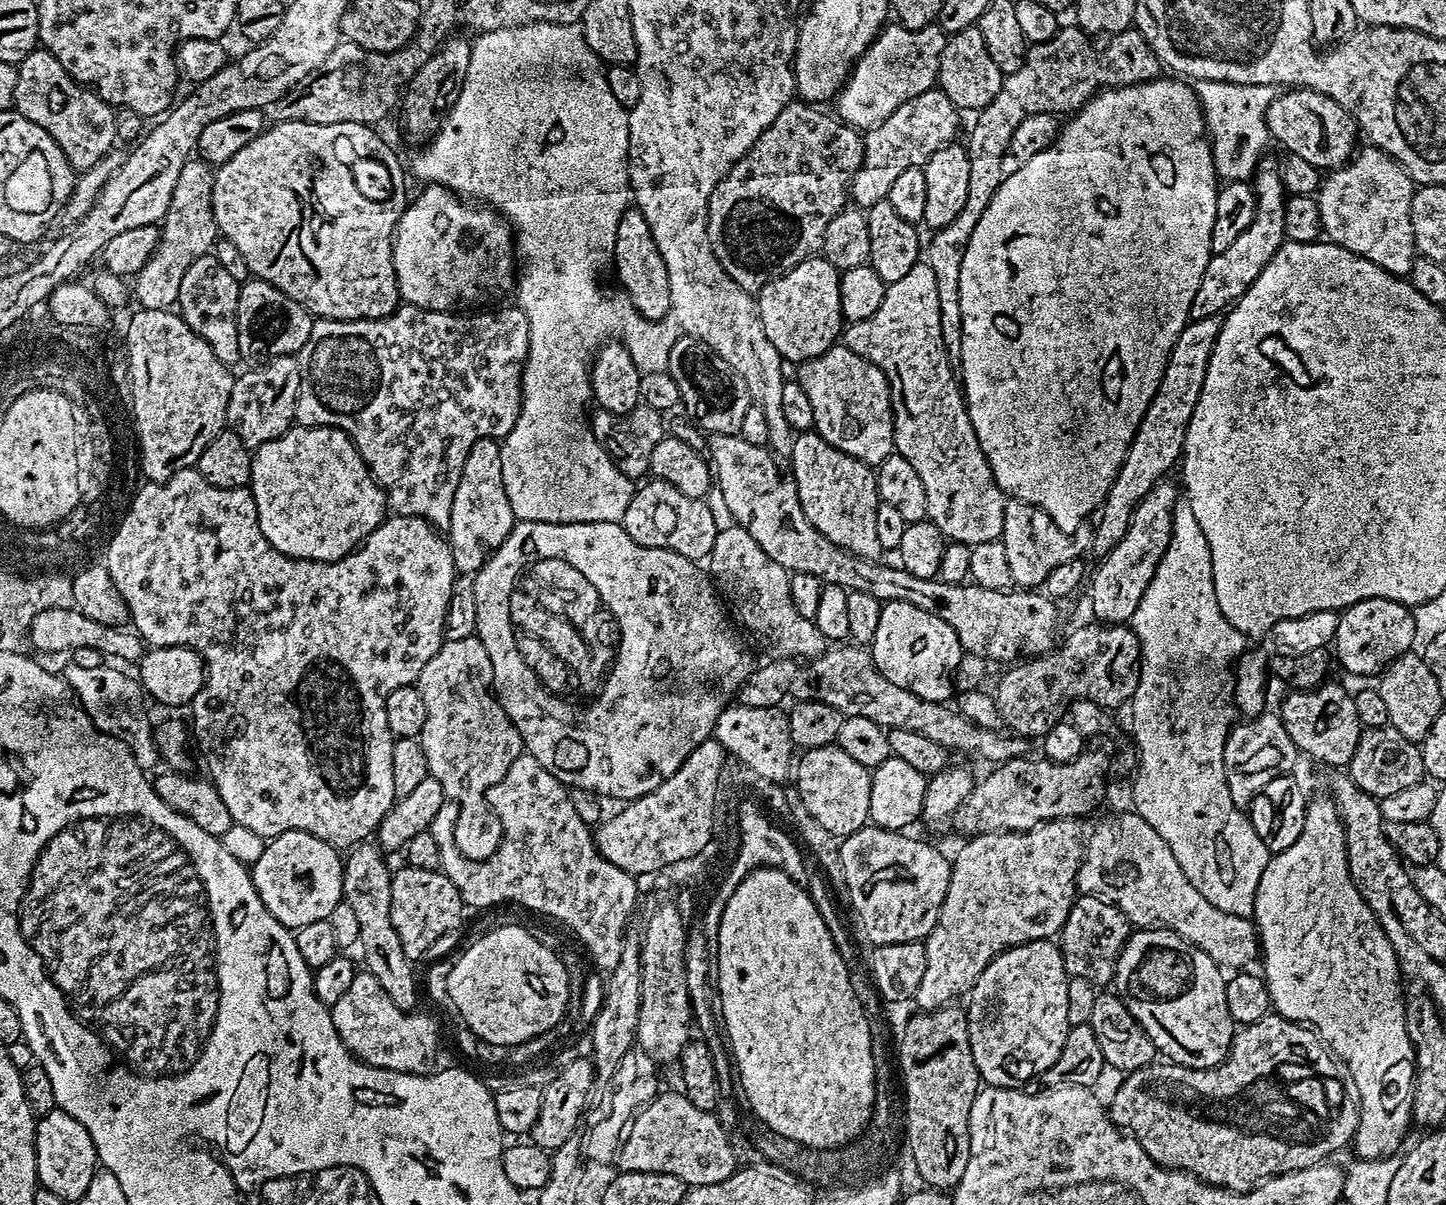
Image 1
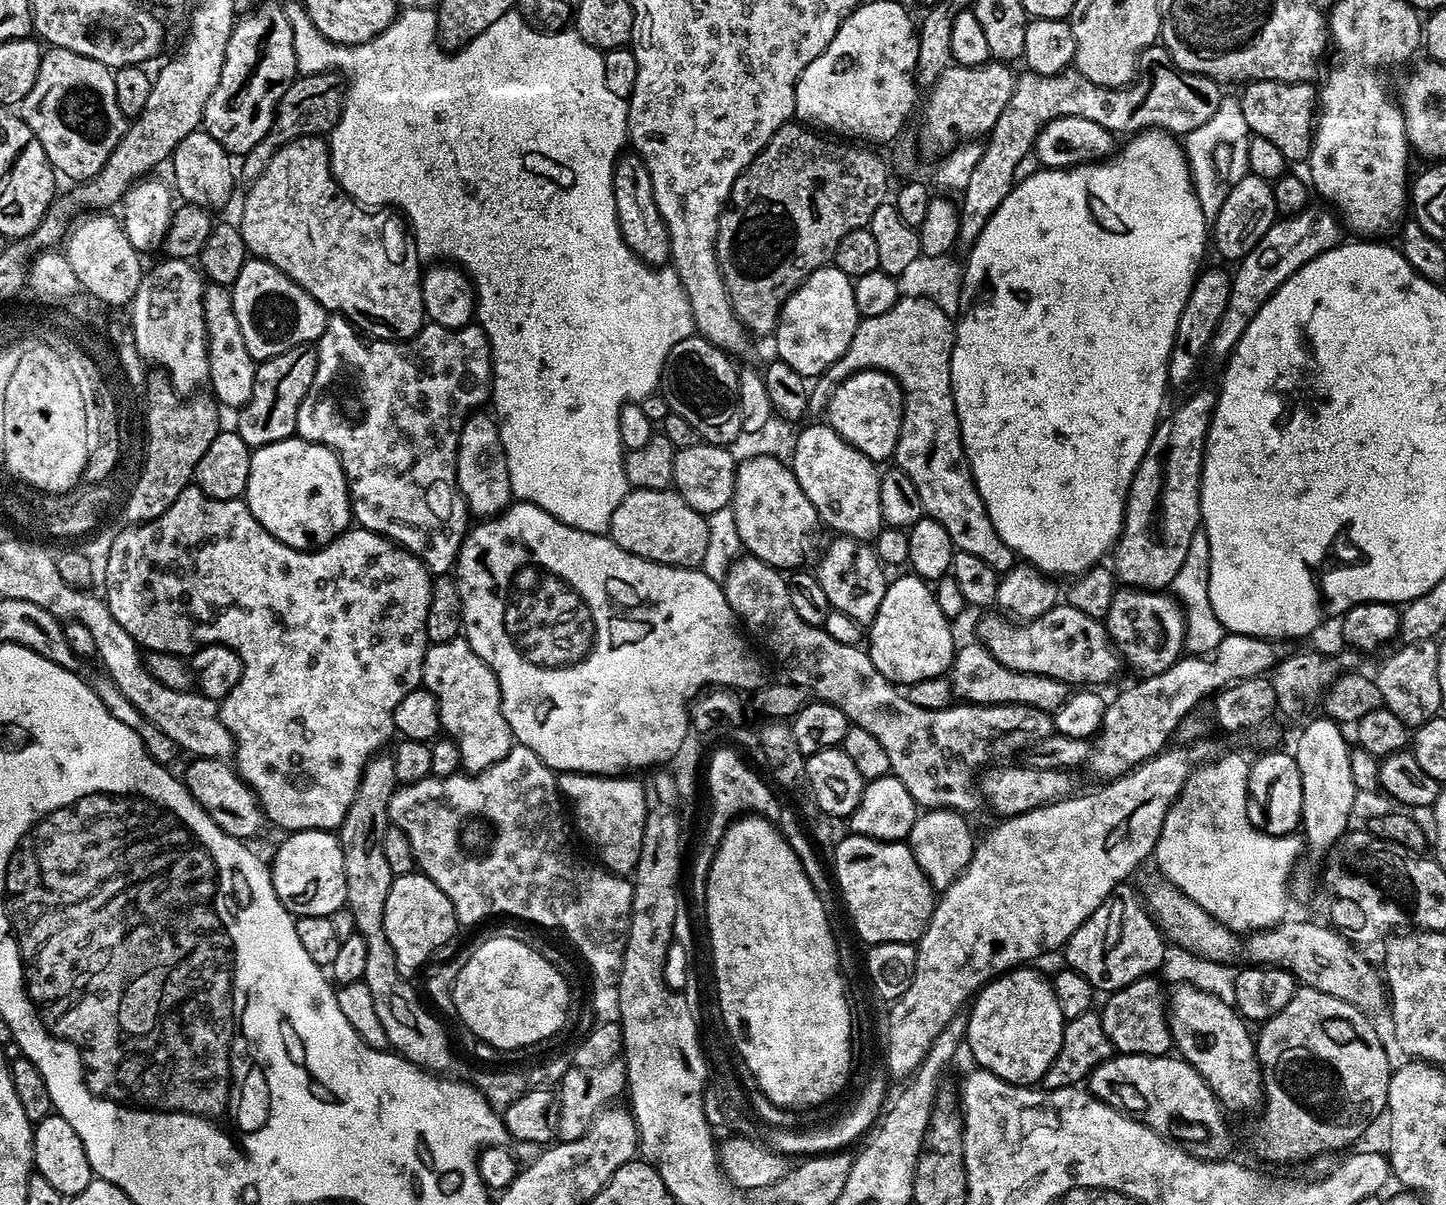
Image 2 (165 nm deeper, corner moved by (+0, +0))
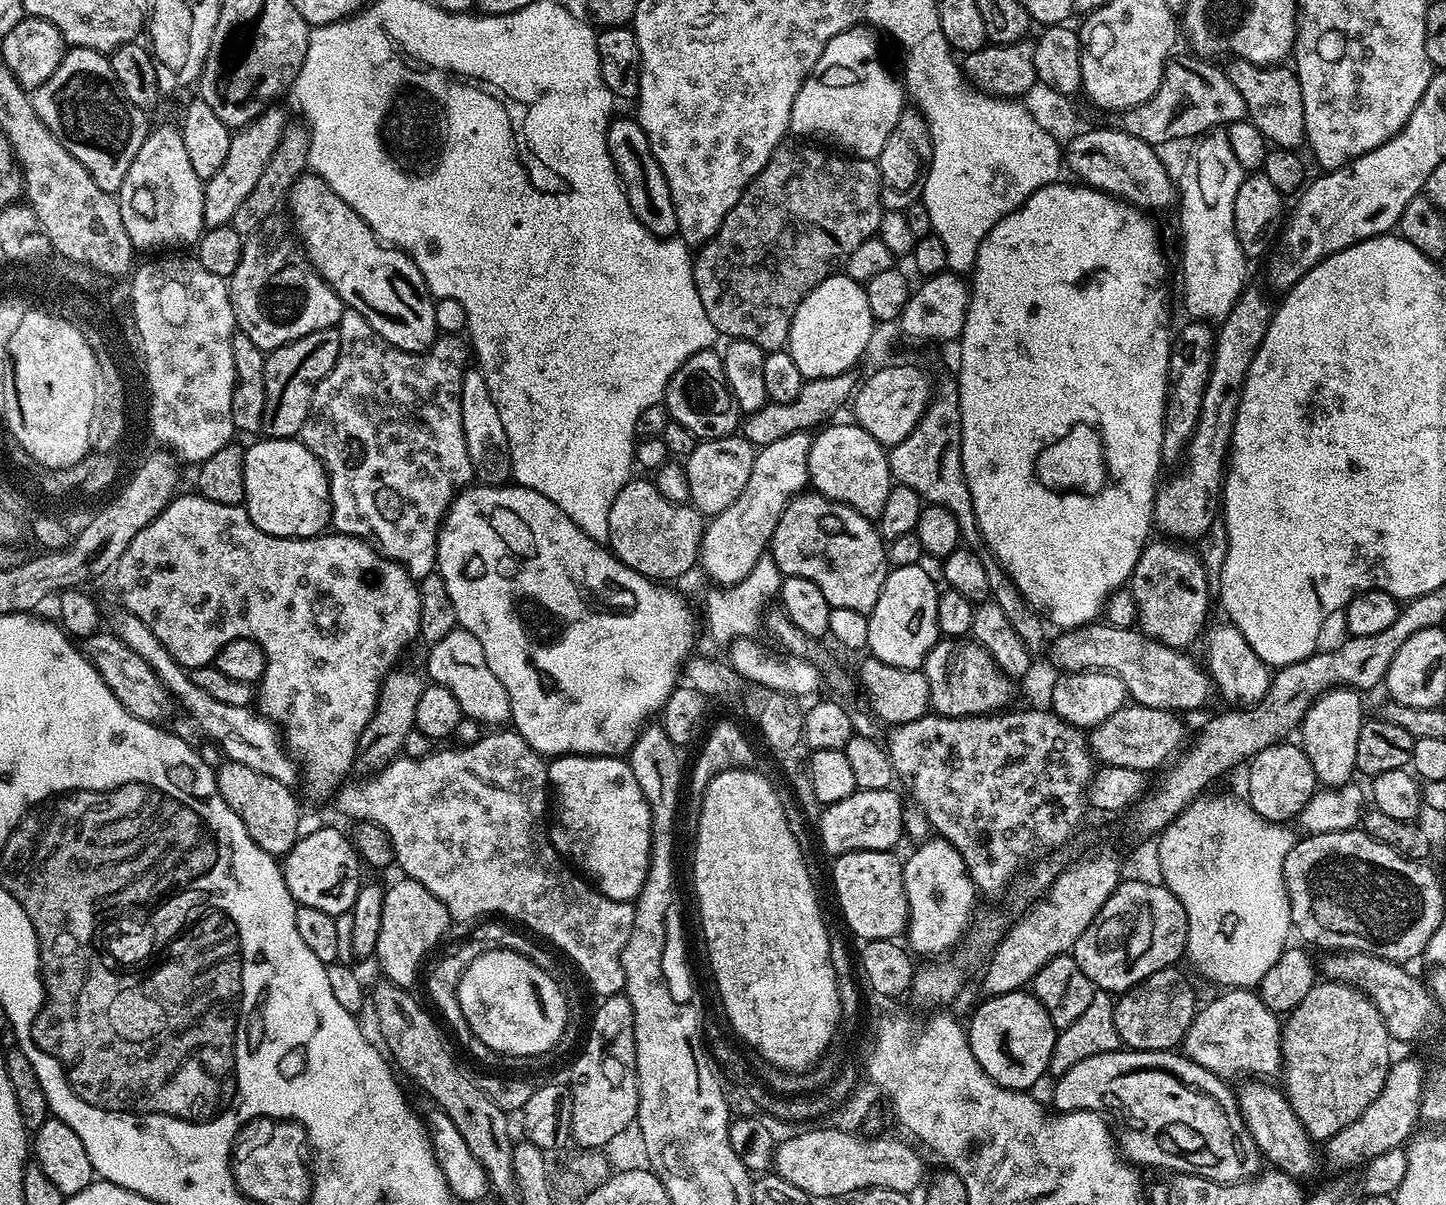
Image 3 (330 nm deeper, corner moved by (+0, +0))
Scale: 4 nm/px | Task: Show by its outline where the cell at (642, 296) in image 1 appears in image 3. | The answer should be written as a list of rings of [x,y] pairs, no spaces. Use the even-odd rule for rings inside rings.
[[[631,115],[619,116],[609,120],[606,142],[610,158],[620,176],[620,184],[630,202],[630,210],[634,210],[634,218],[638,218],[638,222],[642,222],[642,226],[646,226],[650,234],[665,238],[675,237],[678,214],[674,214],[674,198],[670,198],[670,186],[666,182],[666,174],[662,174],[662,166],[658,166],[650,150],[650,142],[642,130],[640,121]]]

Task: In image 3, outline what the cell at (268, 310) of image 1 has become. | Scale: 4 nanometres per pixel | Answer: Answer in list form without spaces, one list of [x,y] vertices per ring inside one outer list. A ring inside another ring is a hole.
[[[280,214],[267,216],[258,230],[243,241],[241,261],[226,281],[237,329],[244,332],[246,338],[254,342],[254,346],[263,348],[265,353],[294,342],[306,334],[337,327],[345,310],[336,291],[316,273],[315,266],[309,262],[308,253],[300,243],[293,225],[287,219],[284,221]]]

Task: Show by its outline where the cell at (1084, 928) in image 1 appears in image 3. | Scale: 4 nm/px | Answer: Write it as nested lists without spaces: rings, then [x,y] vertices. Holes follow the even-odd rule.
[[[1123,881],[1106,898],[1102,910],[1082,930],[1071,956],[1099,991],[1119,994],[1141,984],[1150,974],[1173,967],[1188,947],[1186,910],[1163,884]]]

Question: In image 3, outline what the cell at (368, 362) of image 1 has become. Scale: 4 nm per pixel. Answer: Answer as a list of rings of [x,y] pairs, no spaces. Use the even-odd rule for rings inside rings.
[[[345,308],[338,327],[340,329],[338,362],[334,362],[330,374],[326,374],[326,378],[318,382],[299,439],[324,463],[324,468],[328,471],[328,489],[332,499],[331,527],[339,535],[356,536],[359,540],[368,541],[387,560],[395,560],[397,564],[405,565],[409,576],[418,582],[436,568],[436,537],[453,497],[457,492],[469,487],[474,480],[470,454],[466,450],[466,438],[462,430],[462,406],[460,405],[462,378],[470,362],[470,352],[465,341],[463,344],[460,341],[461,337],[456,334],[441,335],[426,352],[403,352],[382,339],[374,330],[374,326],[370,326],[370,322],[366,322],[366,318],[362,318],[362,314],[358,314],[353,308]]]

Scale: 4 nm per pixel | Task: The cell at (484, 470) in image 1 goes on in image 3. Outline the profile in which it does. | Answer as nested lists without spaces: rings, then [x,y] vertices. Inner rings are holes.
[[[472,366],[465,371],[462,378],[460,405],[466,450],[470,454],[475,479],[481,484],[507,485],[512,475],[510,446],[506,438],[506,430],[502,430],[502,418],[498,418],[498,406],[494,406],[490,398],[490,390],[486,390],[486,378],[479,367]]]

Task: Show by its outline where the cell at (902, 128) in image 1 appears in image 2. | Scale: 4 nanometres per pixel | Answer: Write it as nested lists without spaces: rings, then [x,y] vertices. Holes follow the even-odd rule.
[[[954,62],[942,70],[927,93],[928,101],[920,116],[921,150],[928,156],[940,158],[957,144],[991,132],[994,122],[998,122],[999,115],[1006,108],[1006,102],[1010,102],[1010,94],[1014,94],[1017,73],[1008,68],[1011,67],[1004,62],[989,62],[973,68]]]

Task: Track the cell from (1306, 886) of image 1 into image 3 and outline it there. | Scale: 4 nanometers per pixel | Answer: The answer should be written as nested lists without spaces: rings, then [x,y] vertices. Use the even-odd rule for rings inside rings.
[[[1343,686],[1328,689],[1308,707],[1308,713],[1298,729],[1299,743],[1306,758],[1310,758],[1310,766],[1314,766],[1314,774],[1321,785],[1347,784],[1353,779],[1356,772],[1358,730],[1362,730],[1366,719],[1360,696],[1359,691]]]

